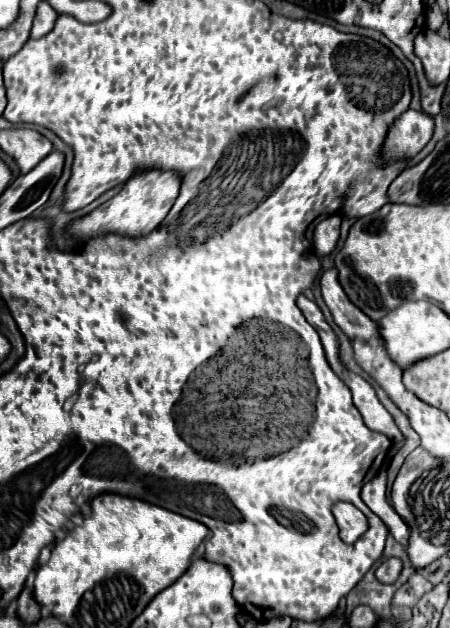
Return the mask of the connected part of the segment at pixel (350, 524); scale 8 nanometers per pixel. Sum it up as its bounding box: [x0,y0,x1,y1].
[332,502,368,544]

